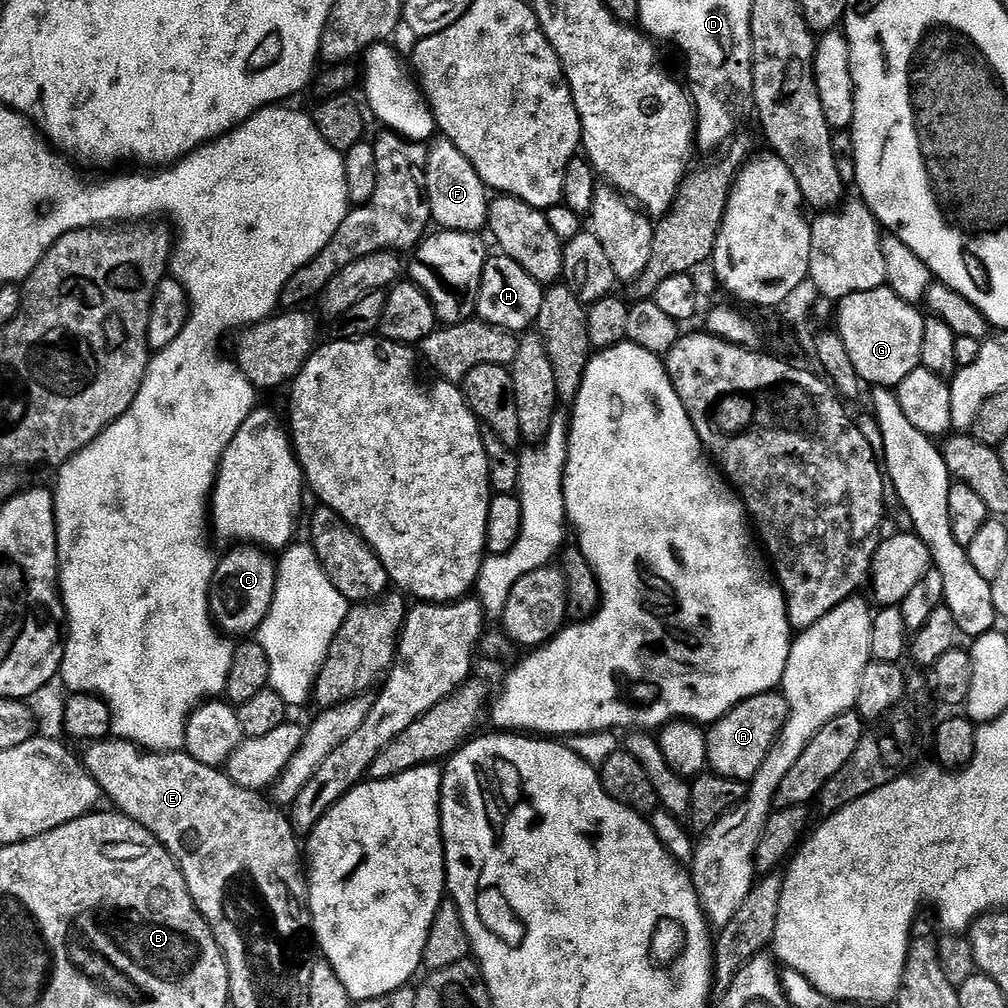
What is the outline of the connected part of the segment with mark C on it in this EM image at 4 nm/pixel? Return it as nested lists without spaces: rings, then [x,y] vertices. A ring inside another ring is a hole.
[[[238,546],[234,552],[228,552],[219,557],[216,569],[212,575],[212,585],[208,591],[208,610],[219,631],[229,637],[248,638],[259,633],[262,622],[274,602],[276,589],[276,560],[268,557],[265,551],[256,546]]]

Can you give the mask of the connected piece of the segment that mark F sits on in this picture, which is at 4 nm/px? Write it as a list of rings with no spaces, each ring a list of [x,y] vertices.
[[[443,138],[433,139],[428,148],[428,205],[432,220],[449,232],[480,234],[488,223],[489,203],[489,189],[484,187],[474,166],[470,166],[466,154],[462,154],[454,142]]]

